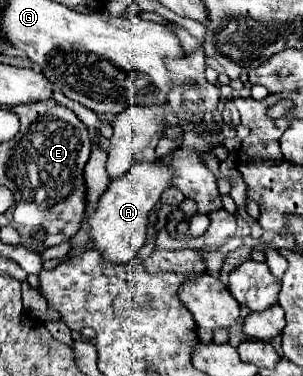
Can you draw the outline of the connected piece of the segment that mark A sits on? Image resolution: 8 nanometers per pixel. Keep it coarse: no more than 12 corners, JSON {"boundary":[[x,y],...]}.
{"boundary":[[138,163],[110,181],[88,219],[106,261],[146,243],[172,165]]}

